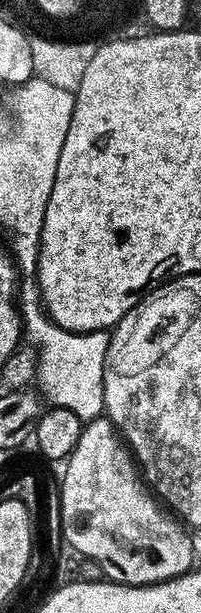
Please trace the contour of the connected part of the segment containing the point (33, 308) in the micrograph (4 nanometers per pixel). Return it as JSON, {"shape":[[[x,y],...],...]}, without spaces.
{"shape":[[[34,282],[21,287],[21,331],[26,342],[39,348],[37,387],[51,407],[64,407],[84,421],[104,414],[103,378],[111,336],[107,331],[63,331],[47,318]]]}

